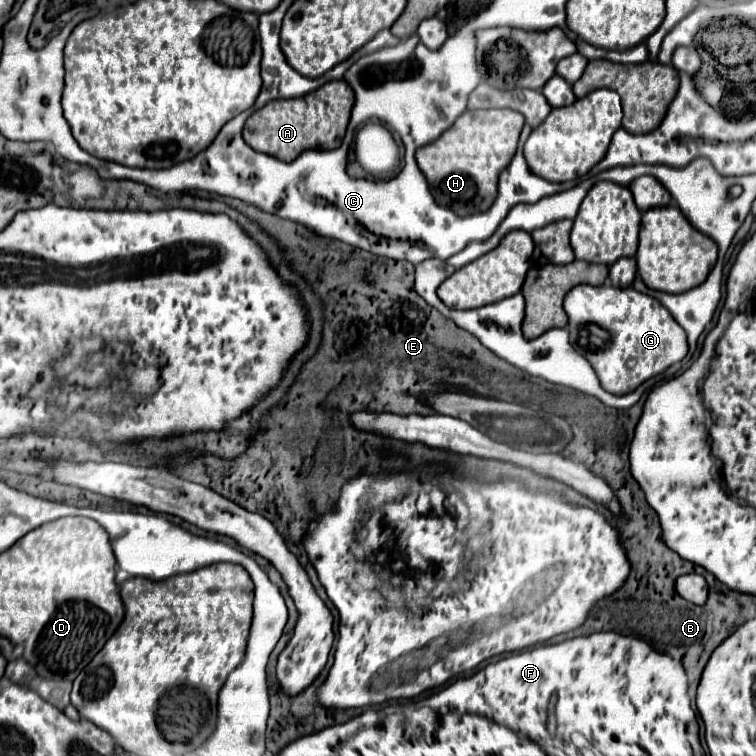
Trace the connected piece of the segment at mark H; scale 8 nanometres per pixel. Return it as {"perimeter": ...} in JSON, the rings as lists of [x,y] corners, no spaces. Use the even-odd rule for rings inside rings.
{"perimeter":[[[467,110],[435,142],[415,154],[437,204],[459,216],[485,212],[497,198],[499,172],[511,162],[525,120],[515,110]]]}

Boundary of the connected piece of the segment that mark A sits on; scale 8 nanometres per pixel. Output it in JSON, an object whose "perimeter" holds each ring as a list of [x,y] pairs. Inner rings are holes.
{"perimeter":[[[345,80],[325,82],[321,88],[299,98],[271,100],[247,118],[243,128],[243,140],[253,150],[271,154],[285,162],[293,162],[307,148],[337,148],[345,136],[353,102],[353,90]]]}

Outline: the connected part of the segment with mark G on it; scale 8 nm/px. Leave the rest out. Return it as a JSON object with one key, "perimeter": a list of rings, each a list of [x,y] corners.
{"perimeter":[[[579,284],[567,292],[563,308],[569,316],[567,330],[571,334],[571,346],[591,362],[603,390],[611,394],[633,392],[645,380],[665,372],[687,354],[685,332],[677,326],[669,310],[655,298],[633,288]]]}

